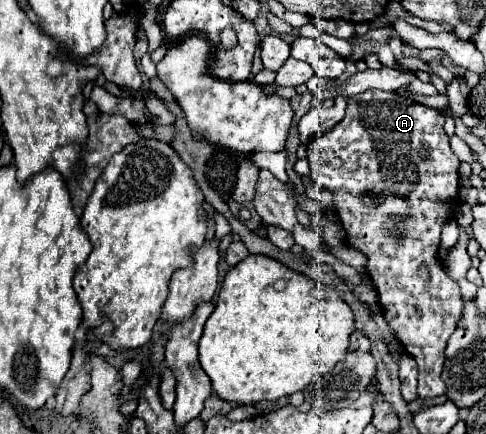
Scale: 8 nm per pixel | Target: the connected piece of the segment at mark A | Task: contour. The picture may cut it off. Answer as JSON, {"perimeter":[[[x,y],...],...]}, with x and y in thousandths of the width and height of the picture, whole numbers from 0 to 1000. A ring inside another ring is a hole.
{"perimeter":[[[743,212],[739,221],[718,226],[710,272],[685,300],[656,309],[636,332],[640,406],[656,429],[677,433],[718,562],[755,590],[755,627],[776,664],[788,728],[837,816],[846,816],[862,843],[858,903],[866,917],[916,908],[916,885],[903,871],[916,797],[936,765],[953,714],[944,654],[920,641],[899,594],[907,525],[932,498],[936,475],[944,479],[944,369],[924,341],[924,313],[912,300],[912,281],[916,272],[903,253],[850,235],[817,212]],[[862,341],[879,341],[879,359],[862,359]],[[862,608],[883,608],[891,641],[862,641]]]}

